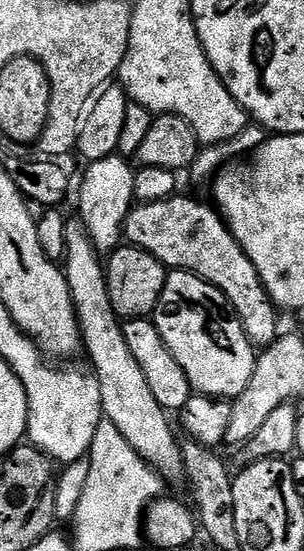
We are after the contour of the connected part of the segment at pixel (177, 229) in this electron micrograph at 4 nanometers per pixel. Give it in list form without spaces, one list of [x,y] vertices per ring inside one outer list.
[[[175,195],[147,205],[135,204],[126,216],[125,240],[156,255],[167,270],[191,273],[209,285],[215,285],[233,305],[234,314],[240,319],[252,344],[255,347],[271,345],[280,336],[280,313],[266,294],[256,267],[252,267],[252,259],[248,259],[226,222],[209,204],[201,205],[190,197],[182,196]]]

